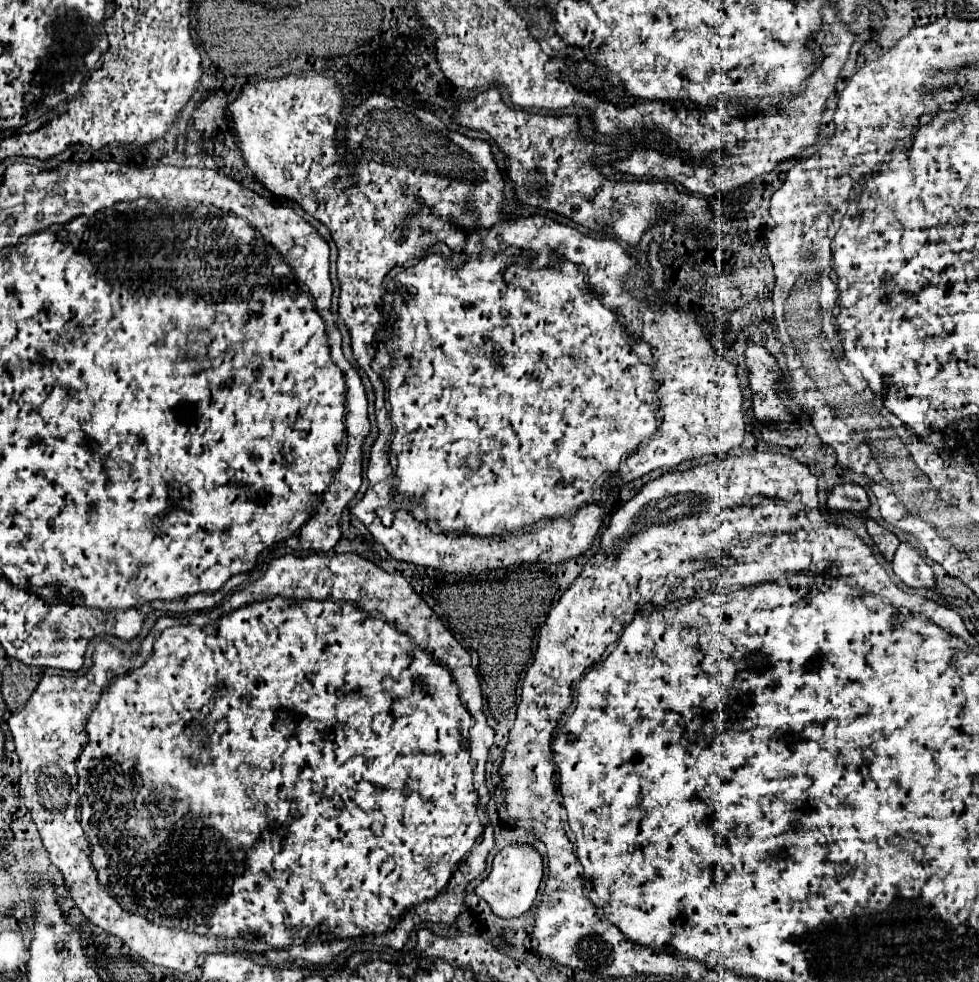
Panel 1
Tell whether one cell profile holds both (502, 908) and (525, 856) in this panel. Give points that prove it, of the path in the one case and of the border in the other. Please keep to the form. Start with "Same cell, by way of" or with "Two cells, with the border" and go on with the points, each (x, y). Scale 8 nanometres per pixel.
Same cell, by way of (509, 894)

